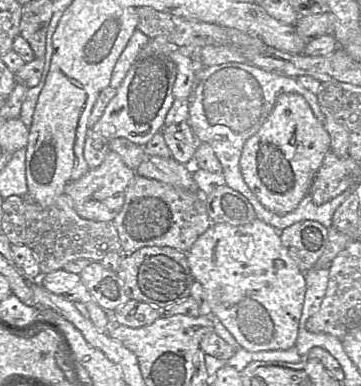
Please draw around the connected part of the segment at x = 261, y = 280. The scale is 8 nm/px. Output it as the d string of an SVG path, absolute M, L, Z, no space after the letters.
M259 218L242 226L212 223L186 256L193 279L201 283L206 293L211 315L221 321L241 348L256 352L295 346L306 291L305 273L282 245L279 231Z

